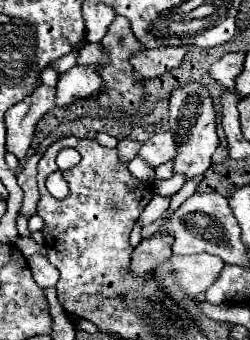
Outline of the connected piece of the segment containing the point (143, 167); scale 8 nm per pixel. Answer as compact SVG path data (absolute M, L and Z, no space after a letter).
M136 155L135 158L128 163L127 167L134 177L143 182L150 182L150 184L152 184L156 180L154 169L139 155Z

